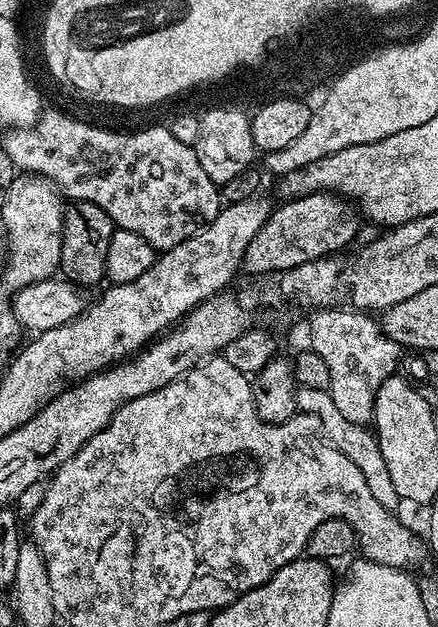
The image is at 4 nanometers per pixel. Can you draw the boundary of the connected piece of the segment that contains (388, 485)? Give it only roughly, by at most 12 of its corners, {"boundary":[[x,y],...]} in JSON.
{"boundary":[[328,389],[296,390],[297,407],[367,479],[384,509],[399,498],[372,428],[351,423]]}

